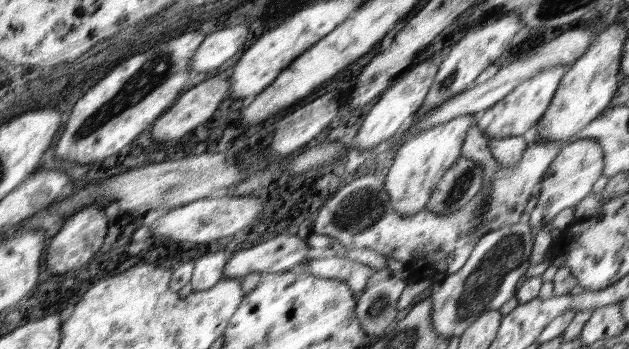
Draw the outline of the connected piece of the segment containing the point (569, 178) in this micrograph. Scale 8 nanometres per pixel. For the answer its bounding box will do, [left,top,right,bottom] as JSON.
[527,139,604,235]

